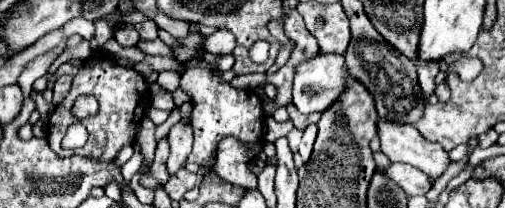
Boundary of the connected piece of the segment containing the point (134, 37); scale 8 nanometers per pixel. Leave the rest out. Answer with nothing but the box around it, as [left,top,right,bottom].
[114,24,140,47]

